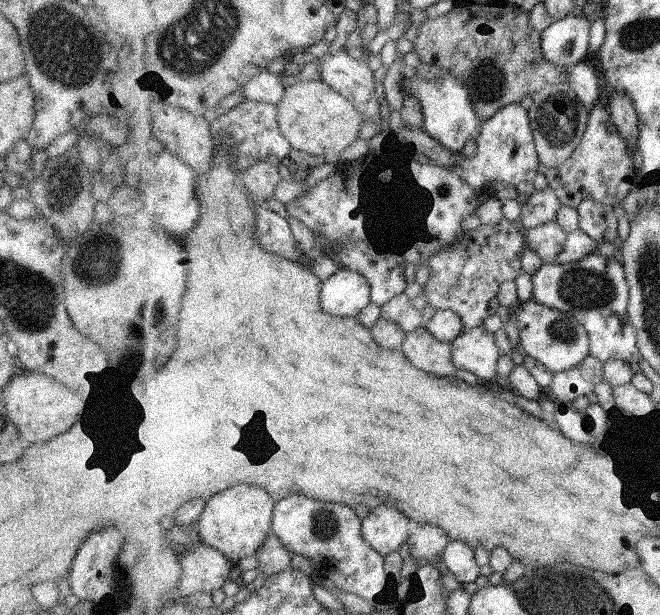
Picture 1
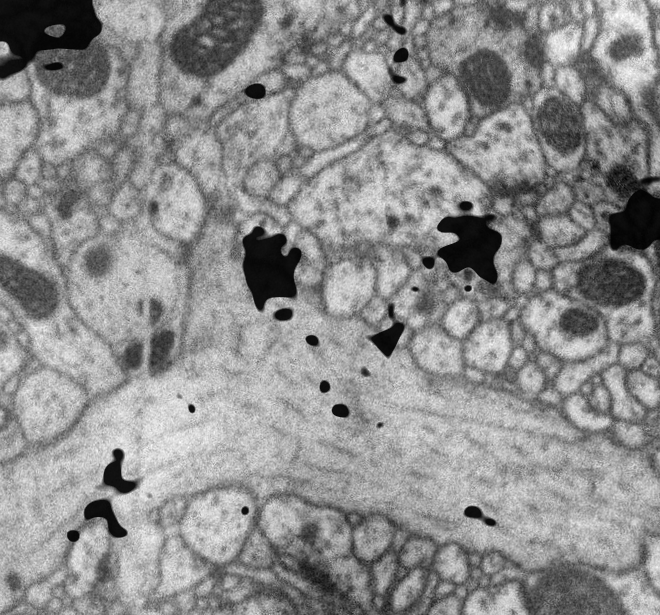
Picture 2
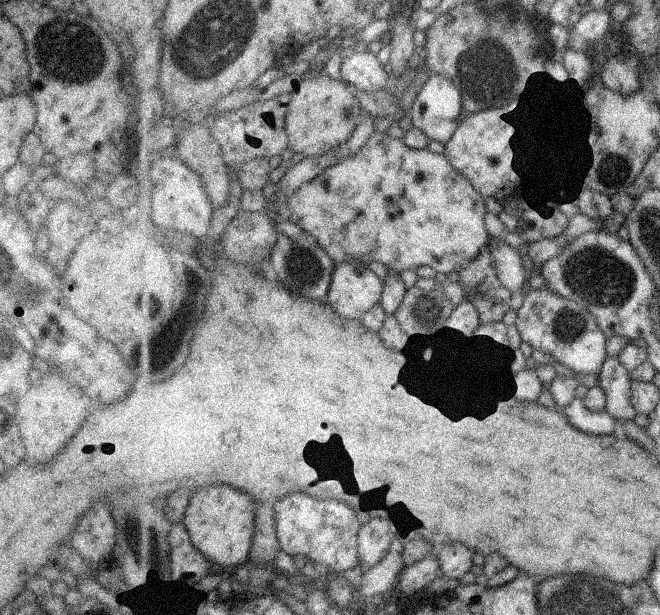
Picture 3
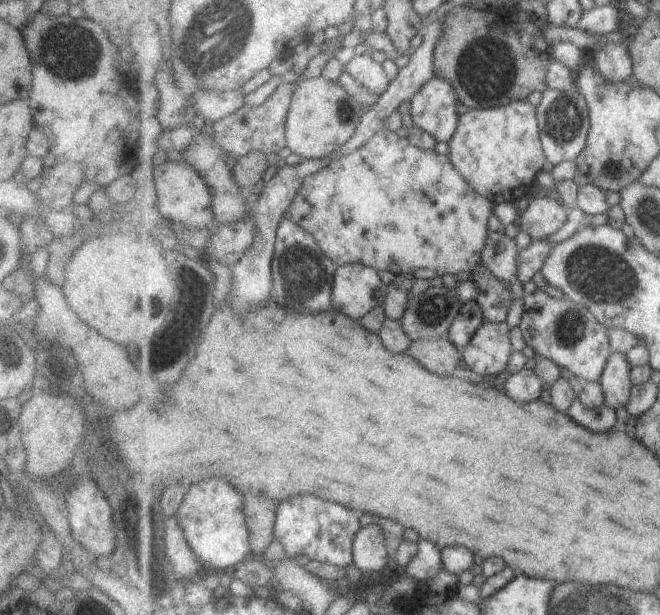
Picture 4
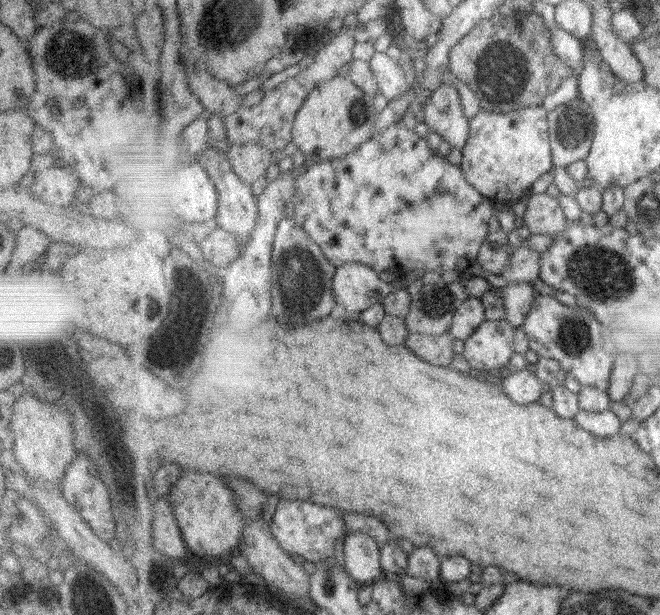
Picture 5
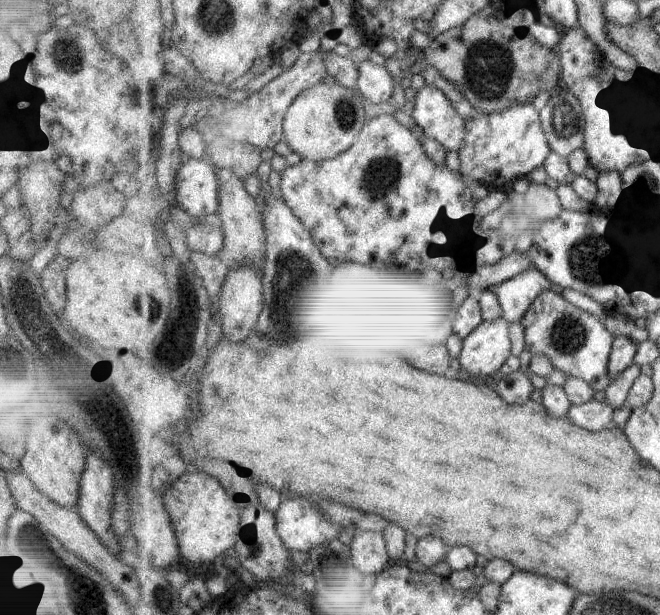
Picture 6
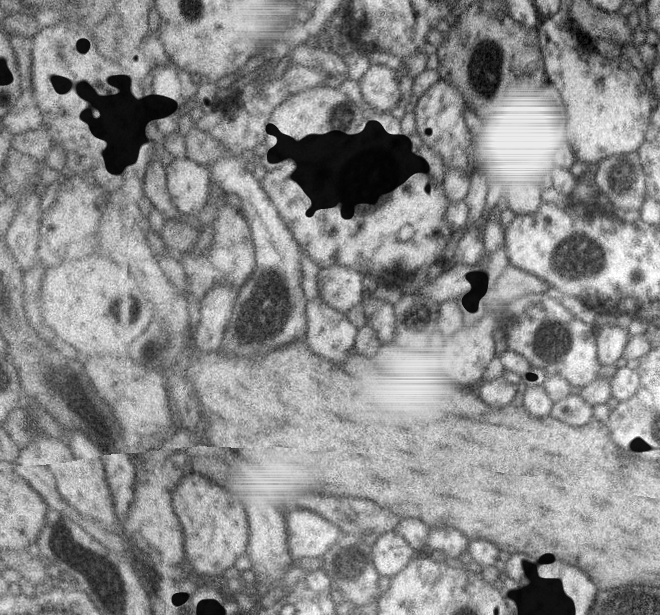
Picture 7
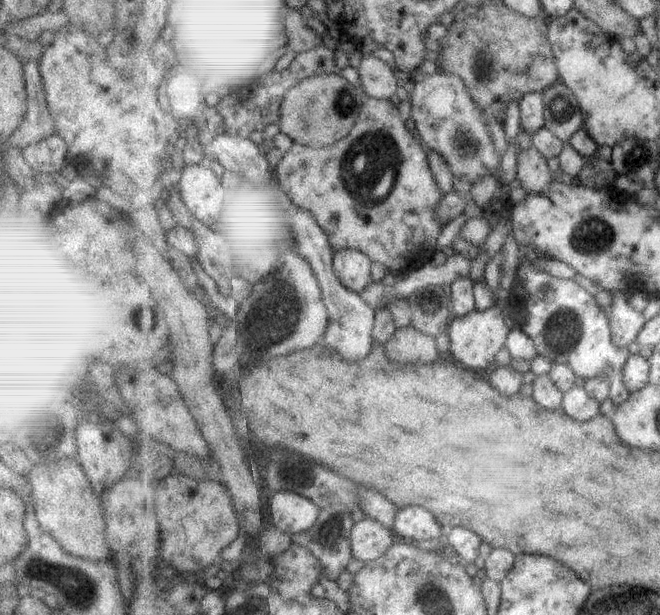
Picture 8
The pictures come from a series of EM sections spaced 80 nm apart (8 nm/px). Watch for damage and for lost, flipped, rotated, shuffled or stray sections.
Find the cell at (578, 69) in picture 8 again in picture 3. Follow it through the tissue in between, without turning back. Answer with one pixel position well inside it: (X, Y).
(625, 131)

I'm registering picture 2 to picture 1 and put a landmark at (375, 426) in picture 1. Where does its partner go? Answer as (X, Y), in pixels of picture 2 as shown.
(376, 434)

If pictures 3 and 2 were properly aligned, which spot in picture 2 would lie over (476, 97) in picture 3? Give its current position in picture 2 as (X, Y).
(477, 101)

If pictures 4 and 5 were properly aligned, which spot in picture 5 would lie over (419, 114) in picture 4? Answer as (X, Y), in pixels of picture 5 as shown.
(432, 116)

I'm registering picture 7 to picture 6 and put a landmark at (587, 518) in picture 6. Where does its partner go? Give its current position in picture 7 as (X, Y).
(602, 511)

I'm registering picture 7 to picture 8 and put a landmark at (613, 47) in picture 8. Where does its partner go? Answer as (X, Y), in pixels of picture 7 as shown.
(594, 48)

